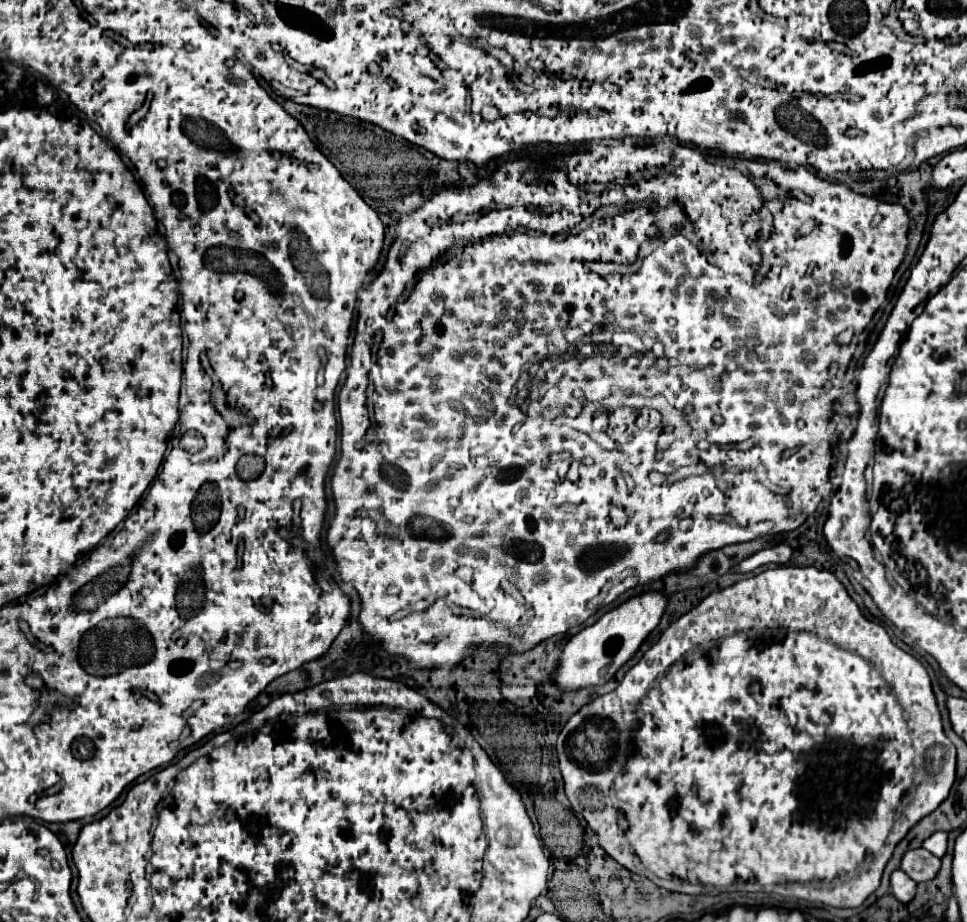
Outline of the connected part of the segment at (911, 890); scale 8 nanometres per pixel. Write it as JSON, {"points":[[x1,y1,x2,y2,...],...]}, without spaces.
{"points":[[896,869,890,877,890,887,892,887,892,893,898,901,902,903,910,903,916,895,916,881,912,881,902,869]]}

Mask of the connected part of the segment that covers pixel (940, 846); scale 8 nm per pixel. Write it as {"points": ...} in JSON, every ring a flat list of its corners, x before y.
{"points":[[934,833,930,839,924,841,924,847,936,857,944,857,948,849,948,833]]}

